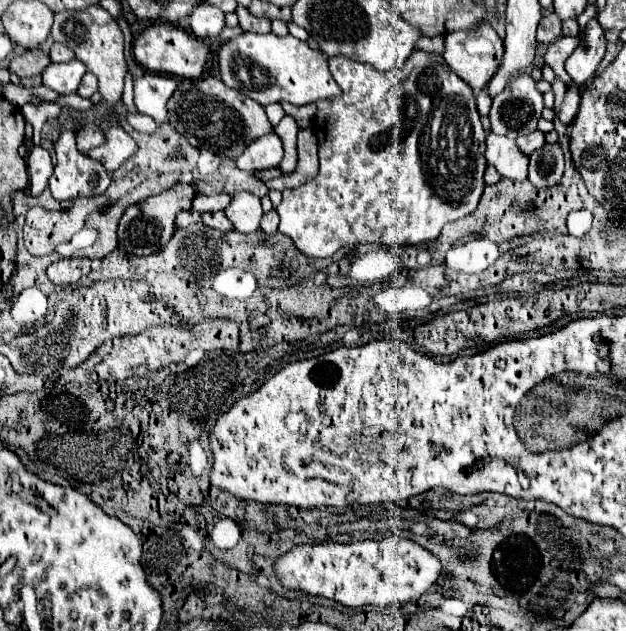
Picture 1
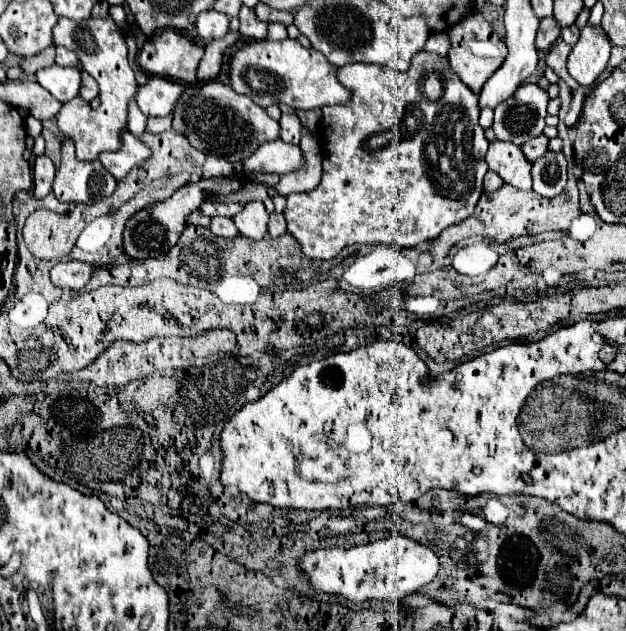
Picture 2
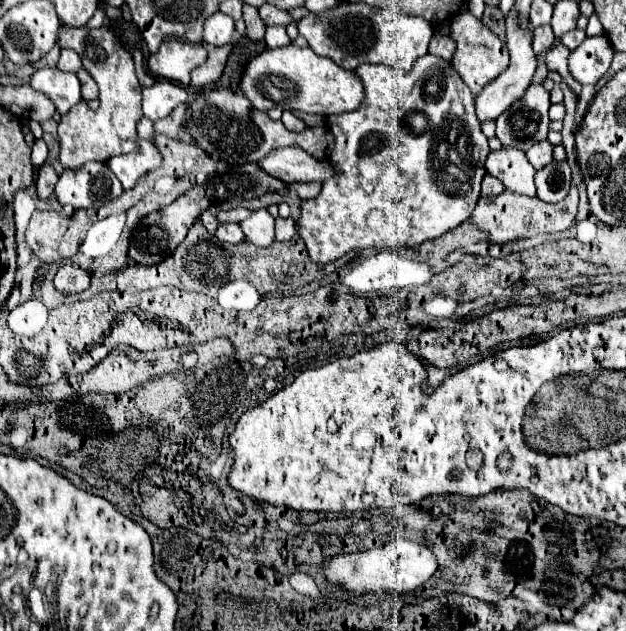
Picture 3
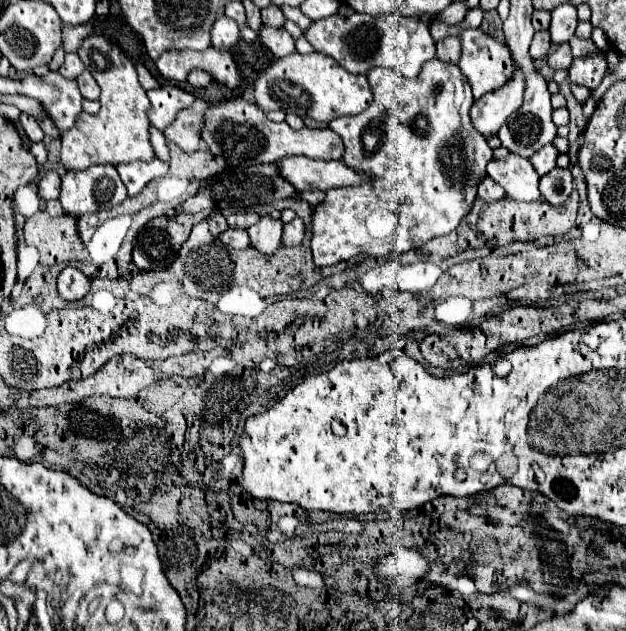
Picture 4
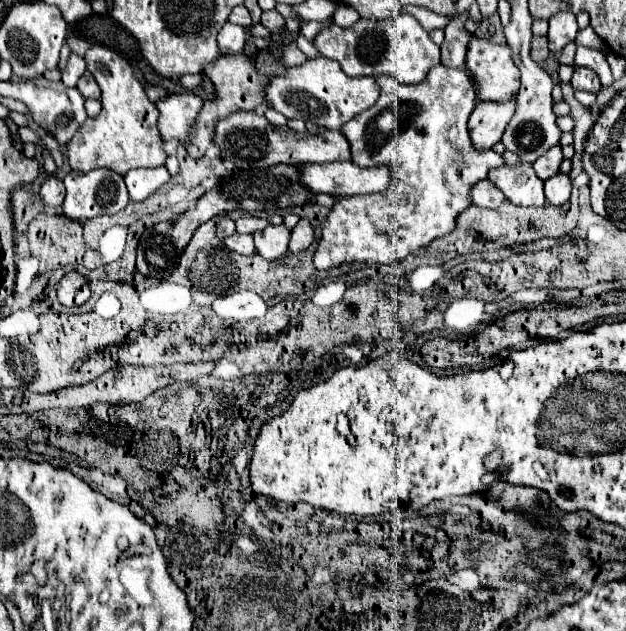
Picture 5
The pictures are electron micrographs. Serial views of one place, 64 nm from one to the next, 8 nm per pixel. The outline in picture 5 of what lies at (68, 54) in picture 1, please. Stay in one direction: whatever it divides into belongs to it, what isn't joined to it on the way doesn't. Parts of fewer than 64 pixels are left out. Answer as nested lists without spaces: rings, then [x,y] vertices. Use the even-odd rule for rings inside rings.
[[[72,54],[70,60],[68,60],[68,64],[66,64],[66,68],[62,70],[62,82],[66,86],[70,86],[70,88],[76,88],[76,84],[80,80],[80,76],[84,74],[84,70],[86,70],[84,58],[78,56],[78,54]]]

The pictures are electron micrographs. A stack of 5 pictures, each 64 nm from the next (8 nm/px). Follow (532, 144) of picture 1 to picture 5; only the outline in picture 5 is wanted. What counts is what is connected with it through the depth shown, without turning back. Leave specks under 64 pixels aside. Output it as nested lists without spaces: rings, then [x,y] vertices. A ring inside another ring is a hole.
[[[550,148],[544,156],[540,156],[532,166],[538,174],[538,178],[548,180],[548,176],[556,176],[556,172],[560,172],[560,164],[562,164],[564,156],[562,156],[562,148]]]

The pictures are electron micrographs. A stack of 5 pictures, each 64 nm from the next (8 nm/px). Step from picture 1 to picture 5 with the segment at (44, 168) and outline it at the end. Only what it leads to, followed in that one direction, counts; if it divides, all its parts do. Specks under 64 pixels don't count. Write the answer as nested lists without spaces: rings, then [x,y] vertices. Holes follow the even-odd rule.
[[[56,176],[46,178],[46,182],[40,188],[40,198],[44,206],[62,206],[64,202],[64,184]]]

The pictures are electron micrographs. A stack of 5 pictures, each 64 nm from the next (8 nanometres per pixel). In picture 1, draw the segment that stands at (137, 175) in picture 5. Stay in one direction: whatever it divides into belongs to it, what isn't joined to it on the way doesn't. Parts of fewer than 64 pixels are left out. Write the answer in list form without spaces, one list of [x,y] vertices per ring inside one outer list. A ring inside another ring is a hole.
[[[106,126],[104,134],[106,134],[106,144],[94,148],[88,156],[100,160],[100,164],[108,172],[116,172],[120,164],[124,164],[128,158],[136,154],[136,142],[128,132],[124,132],[118,126]]]

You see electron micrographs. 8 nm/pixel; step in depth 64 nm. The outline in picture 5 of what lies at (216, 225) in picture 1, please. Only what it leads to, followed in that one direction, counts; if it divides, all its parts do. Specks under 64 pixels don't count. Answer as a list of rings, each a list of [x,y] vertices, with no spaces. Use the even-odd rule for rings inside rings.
[[[232,234],[232,236],[224,238],[224,244],[226,244],[230,250],[234,250],[234,252],[238,252],[238,254],[244,254],[244,256],[252,256],[252,254],[256,252],[254,240],[252,240],[250,234]]]

